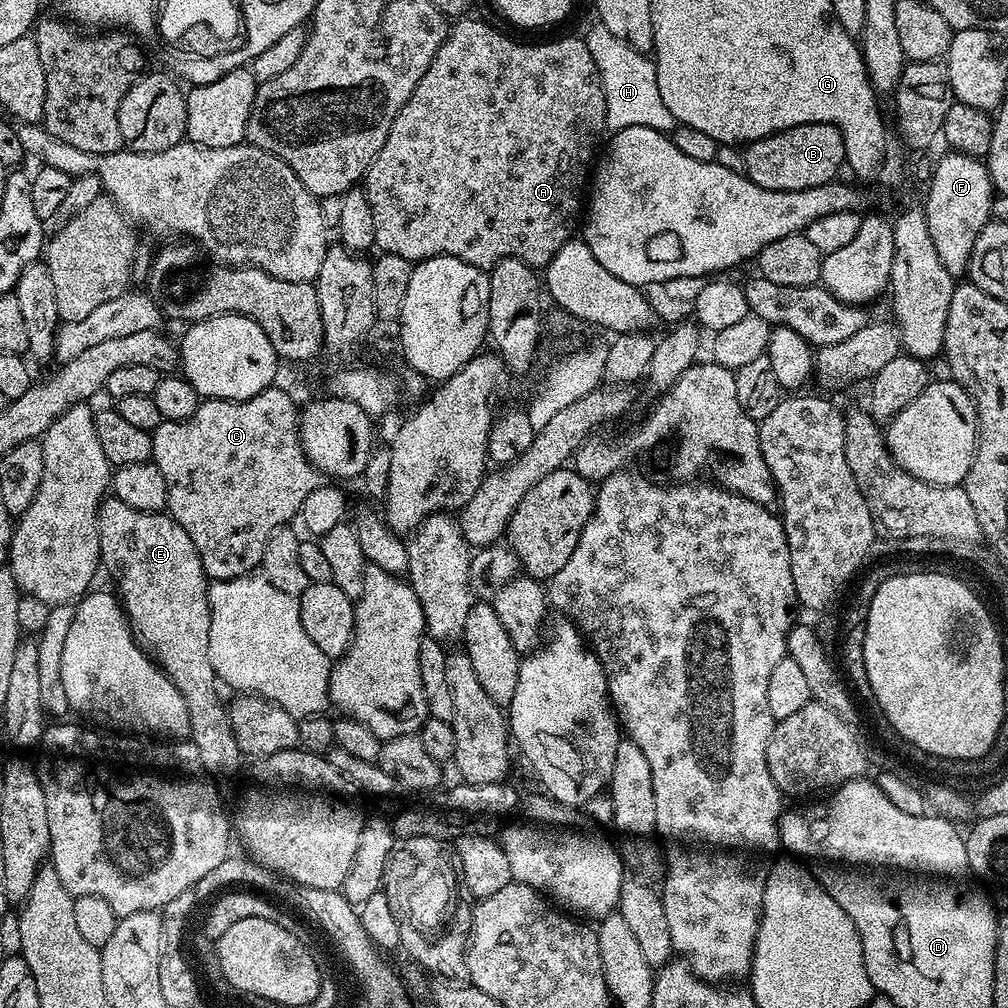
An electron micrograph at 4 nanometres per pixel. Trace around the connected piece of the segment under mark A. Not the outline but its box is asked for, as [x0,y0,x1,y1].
[362,19,606,270]

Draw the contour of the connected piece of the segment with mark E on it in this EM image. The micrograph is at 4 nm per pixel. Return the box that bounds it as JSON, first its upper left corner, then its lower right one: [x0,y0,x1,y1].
[98,496,242,780]

